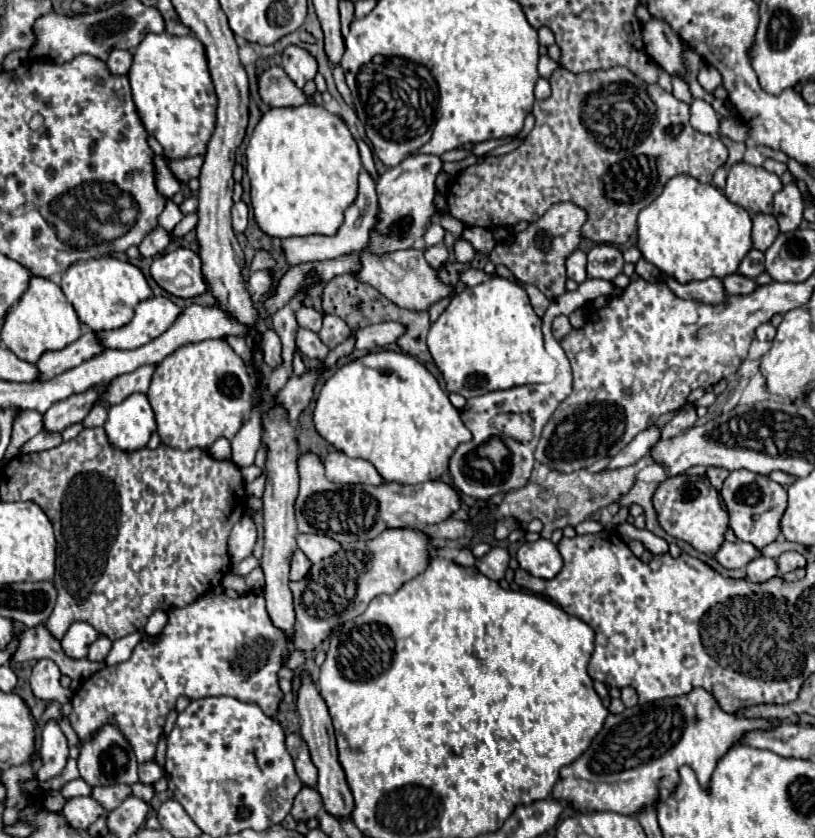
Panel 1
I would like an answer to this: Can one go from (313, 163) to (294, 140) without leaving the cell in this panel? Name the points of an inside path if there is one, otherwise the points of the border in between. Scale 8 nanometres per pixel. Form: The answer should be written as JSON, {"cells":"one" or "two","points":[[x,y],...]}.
{"cells":"one","points":[[302,157]]}

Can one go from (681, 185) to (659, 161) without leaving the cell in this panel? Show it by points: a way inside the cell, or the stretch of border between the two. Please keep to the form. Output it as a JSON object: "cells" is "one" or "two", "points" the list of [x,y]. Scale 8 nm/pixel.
{"cells":"two","points":[[635,236],[637,233],[638,214],[660,196],[670,178],[680,174],[689,174],[704,184],[713,183]]}

